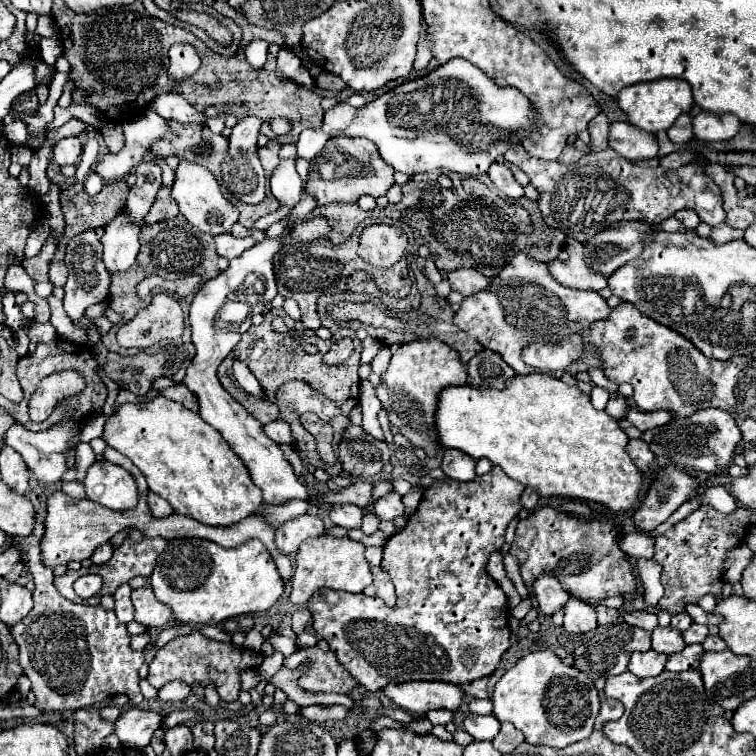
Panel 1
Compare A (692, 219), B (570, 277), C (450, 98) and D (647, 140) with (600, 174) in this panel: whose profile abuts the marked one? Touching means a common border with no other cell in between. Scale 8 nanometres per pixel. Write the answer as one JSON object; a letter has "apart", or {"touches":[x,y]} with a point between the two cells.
{"A":{"touches":[692,209]},"B":{"touches":[576,240]},"C":{"touches":[510,146]},"D":{"touches":[621,155]}}

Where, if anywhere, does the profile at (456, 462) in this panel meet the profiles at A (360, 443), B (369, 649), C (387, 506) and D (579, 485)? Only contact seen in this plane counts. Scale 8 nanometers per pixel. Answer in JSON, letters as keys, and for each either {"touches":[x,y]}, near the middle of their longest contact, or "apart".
{"A":"apart","B":{"touches":[462,481]},"C":"apart","D":{"touches":[461,451]}}

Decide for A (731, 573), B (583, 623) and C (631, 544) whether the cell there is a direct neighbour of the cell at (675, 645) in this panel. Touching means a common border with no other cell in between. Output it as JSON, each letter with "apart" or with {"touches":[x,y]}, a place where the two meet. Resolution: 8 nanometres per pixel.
{"A":"apart","B":"apart","C":"apart"}

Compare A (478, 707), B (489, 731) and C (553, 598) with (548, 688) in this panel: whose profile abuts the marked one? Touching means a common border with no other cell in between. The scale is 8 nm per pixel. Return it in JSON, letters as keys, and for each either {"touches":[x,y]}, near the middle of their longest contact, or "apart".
{"A":{"touches":[492,704]},"B":{"touches":[496,717]},"C":"apart"}

